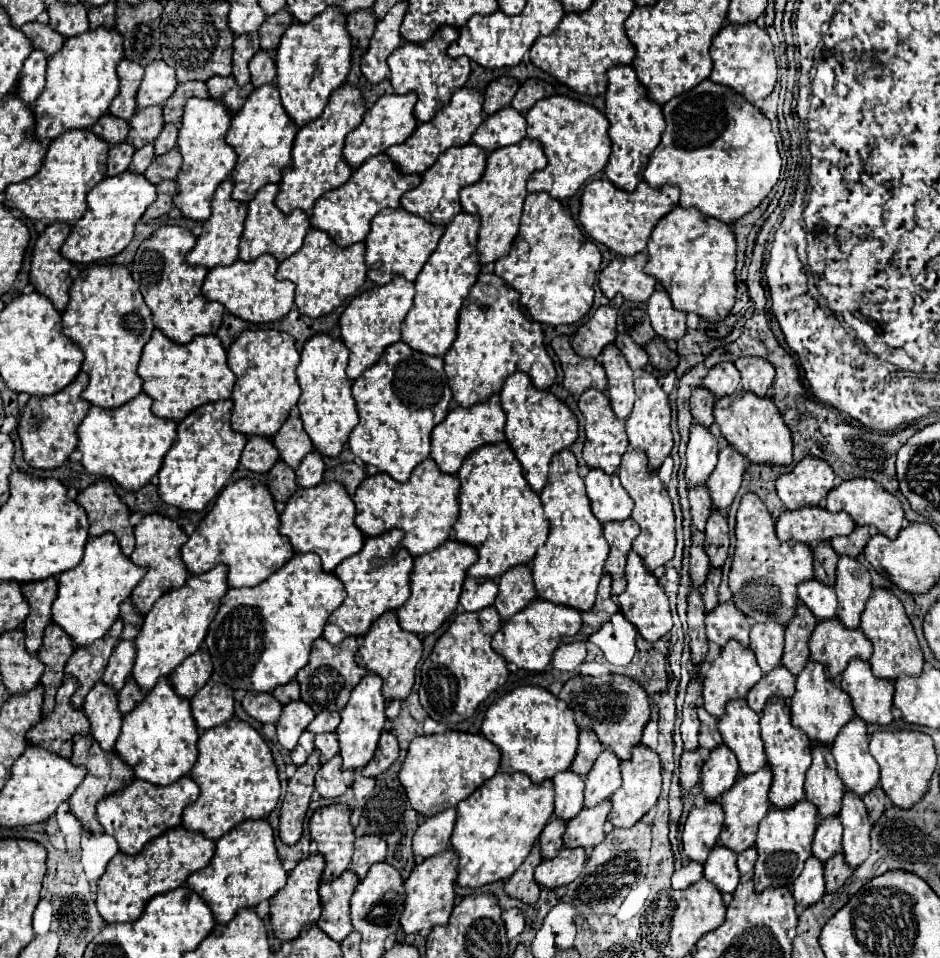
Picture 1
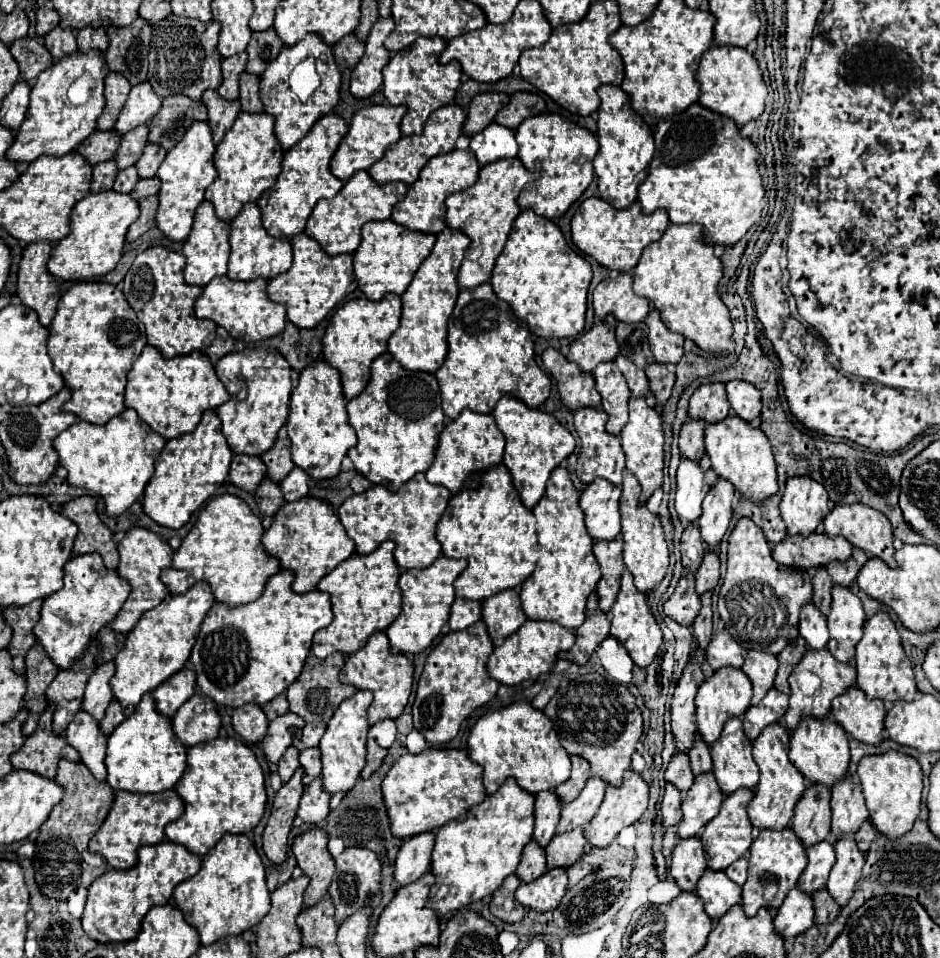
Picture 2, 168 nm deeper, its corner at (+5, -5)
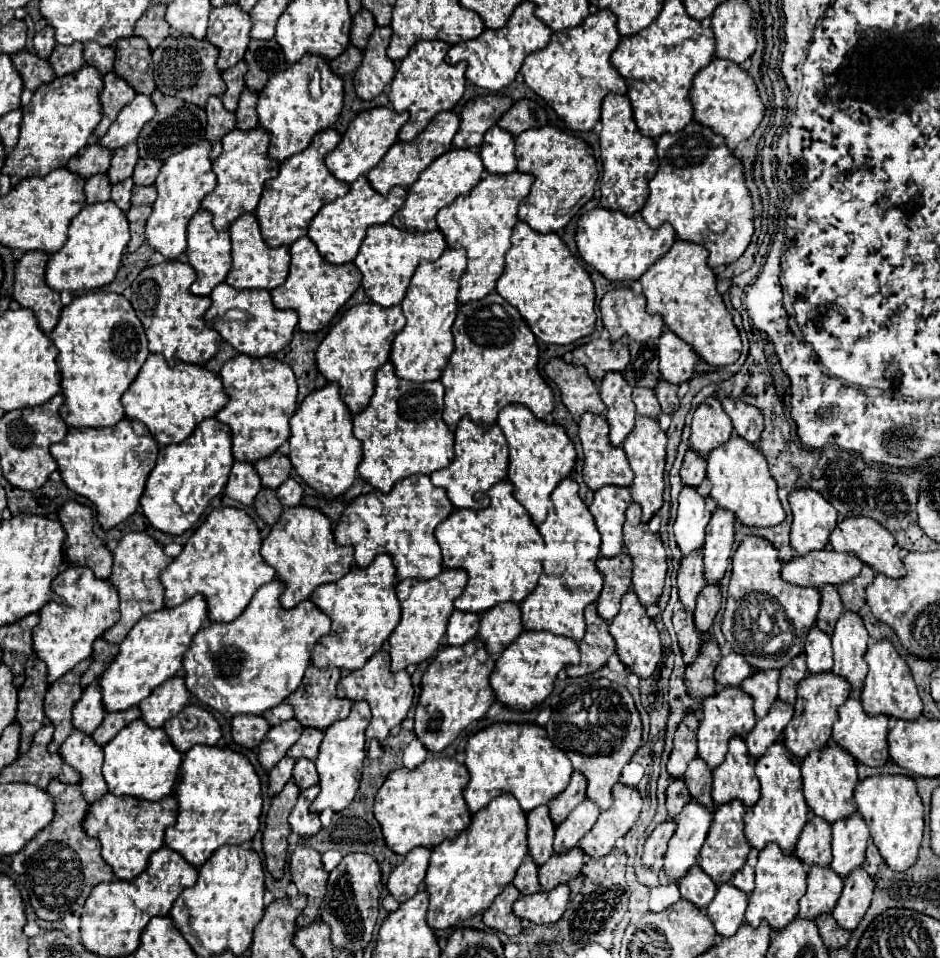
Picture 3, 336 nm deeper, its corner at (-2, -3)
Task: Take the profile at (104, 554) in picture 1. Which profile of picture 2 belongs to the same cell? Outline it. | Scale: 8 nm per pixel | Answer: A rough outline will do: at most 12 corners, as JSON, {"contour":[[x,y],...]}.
{"contour":[[100,553],[74,555],[34,635],[68,669],[130,585]]}

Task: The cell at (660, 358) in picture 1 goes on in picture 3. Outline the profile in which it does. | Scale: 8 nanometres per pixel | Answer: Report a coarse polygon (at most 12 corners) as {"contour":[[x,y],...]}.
{"contour":[[663,379],[655,387],[661,411],[673,415],[679,409],[679,387]]}

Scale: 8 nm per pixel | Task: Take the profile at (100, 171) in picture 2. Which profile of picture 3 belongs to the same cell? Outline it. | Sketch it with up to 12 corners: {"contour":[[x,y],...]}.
{"contour":[[107,175],[85,181],[85,203],[103,203],[111,197]]}

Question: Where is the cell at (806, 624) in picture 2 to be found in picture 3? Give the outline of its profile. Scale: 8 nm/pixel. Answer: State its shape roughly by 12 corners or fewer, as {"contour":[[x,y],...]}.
{"contour":[[813,627],[805,641],[809,673],[833,667],[831,639]]}

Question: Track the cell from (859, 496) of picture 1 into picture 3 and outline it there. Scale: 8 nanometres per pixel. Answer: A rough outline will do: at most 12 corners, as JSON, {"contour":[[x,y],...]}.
{"contour":[[865,517],[841,521],[829,543],[875,573],[901,579],[895,539]]}

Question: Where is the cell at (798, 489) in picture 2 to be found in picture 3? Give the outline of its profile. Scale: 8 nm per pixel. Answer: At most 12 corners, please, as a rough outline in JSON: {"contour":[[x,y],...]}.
{"contour":[[793,491],[791,547],[823,549],[837,511],[817,491]]}

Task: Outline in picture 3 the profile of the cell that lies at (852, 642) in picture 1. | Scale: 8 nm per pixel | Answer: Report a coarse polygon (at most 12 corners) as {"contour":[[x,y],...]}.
{"contour":[[831,671],[797,687],[787,751],[805,759],[831,737],[851,693]]}

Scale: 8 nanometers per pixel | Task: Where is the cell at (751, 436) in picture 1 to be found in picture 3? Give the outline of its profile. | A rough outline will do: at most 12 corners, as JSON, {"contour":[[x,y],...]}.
{"contour":[[731,437],[707,459],[711,499],[745,527],[785,511],[761,451]]}

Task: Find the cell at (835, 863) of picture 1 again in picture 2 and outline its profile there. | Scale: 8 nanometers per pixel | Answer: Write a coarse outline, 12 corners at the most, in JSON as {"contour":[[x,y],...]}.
{"contour":[[826,887],[812,893],[814,921],[830,923],[840,905]]}

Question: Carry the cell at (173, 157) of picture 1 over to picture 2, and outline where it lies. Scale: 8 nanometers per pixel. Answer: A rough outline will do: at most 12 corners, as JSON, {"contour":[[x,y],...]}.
{"contour":[[158,177],[140,179],[132,191],[136,199],[156,195],[162,181]]}

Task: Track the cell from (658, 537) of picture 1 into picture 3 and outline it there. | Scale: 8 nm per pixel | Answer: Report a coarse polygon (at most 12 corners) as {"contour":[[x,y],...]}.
{"contour":[[631,503],[623,545],[643,607],[663,593],[667,555],[659,535]]}

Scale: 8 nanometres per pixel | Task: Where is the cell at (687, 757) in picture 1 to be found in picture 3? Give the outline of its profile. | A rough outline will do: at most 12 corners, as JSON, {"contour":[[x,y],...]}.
{"contour":[[675,821],[657,825],[641,853],[643,867],[653,867],[673,835]]}

